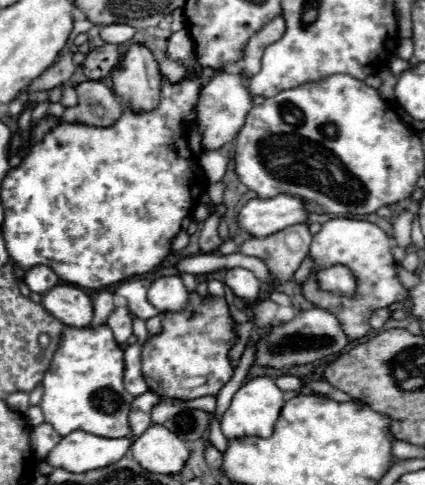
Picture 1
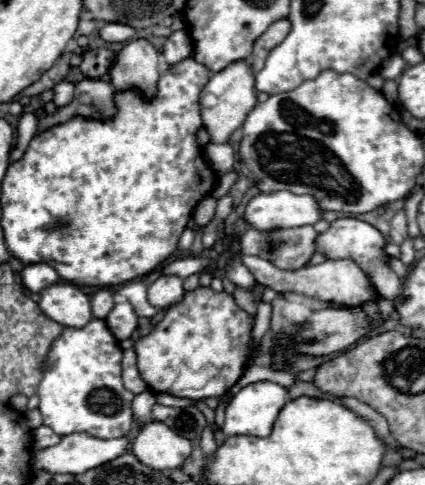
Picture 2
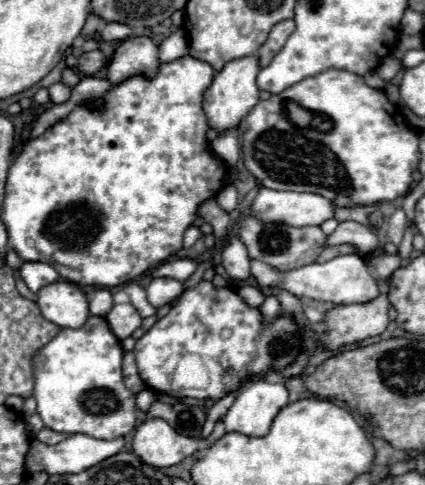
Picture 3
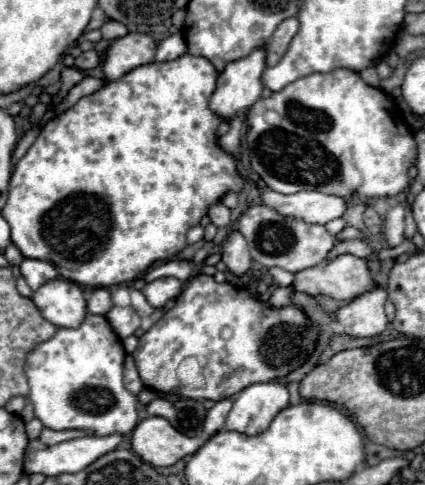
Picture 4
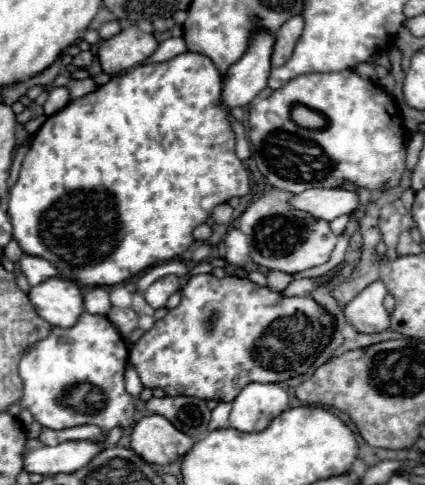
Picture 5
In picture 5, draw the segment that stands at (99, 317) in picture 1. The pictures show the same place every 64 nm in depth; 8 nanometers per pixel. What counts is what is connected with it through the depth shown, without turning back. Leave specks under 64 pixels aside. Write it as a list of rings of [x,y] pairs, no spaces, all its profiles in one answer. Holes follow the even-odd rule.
[[[90,288],[84,294],[84,308],[92,314],[108,314],[110,310],[110,298],[104,288]]]

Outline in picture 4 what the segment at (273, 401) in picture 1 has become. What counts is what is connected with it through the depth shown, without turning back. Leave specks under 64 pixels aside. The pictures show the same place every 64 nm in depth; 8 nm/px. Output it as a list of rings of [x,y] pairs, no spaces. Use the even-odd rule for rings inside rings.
[[[280,382],[250,384],[234,396],[234,406],[226,418],[226,430],[260,434],[288,406],[288,390]]]

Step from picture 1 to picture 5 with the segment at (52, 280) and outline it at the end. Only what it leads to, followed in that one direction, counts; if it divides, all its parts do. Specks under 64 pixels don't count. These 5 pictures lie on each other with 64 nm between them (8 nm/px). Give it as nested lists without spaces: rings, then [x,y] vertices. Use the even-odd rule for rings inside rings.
[[[24,254],[18,264],[20,264],[20,270],[24,272],[24,276],[28,278],[30,286],[36,286],[36,284],[44,282],[46,278],[52,278],[58,274],[56,268],[52,268],[52,264],[48,264],[48,260],[44,260],[40,256]]]

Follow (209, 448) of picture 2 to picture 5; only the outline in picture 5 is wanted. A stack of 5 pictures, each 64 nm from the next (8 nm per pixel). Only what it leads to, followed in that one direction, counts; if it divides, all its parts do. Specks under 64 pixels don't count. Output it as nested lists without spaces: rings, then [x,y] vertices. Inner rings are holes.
[[[220,402],[214,410],[212,410],[212,420],[210,420],[210,430],[216,430],[216,428],[224,428],[228,426],[228,416],[230,416],[230,404],[228,402]]]

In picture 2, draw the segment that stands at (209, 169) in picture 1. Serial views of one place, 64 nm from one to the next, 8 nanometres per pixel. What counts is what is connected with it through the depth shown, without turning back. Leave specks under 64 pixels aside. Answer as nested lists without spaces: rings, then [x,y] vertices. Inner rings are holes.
[[[210,142],[210,144],[206,144],[204,156],[206,156],[208,164],[212,164],[212,168],[218,176],[232,170],[234,160],[236,160],[236,152],[234,152],[230,142],[224,142],[224,144],[212,144]]]

